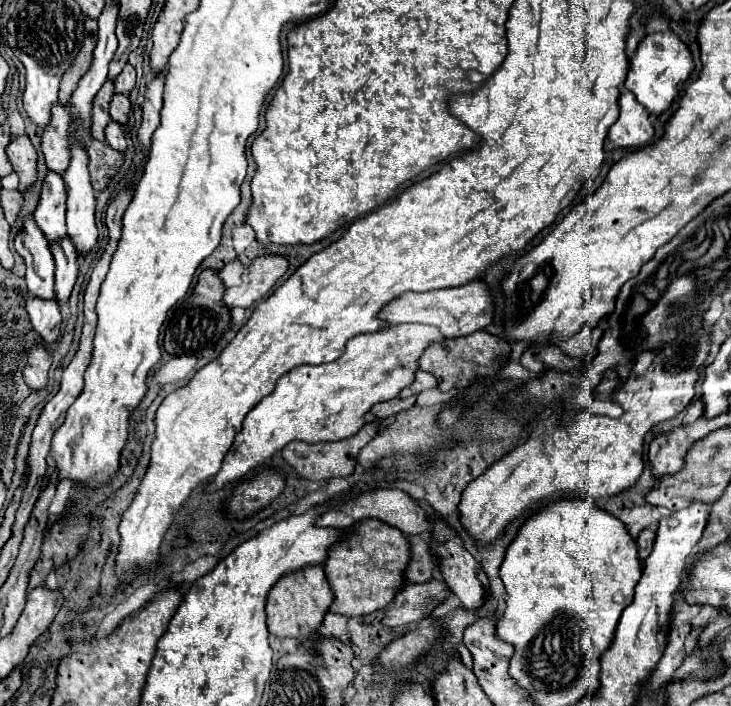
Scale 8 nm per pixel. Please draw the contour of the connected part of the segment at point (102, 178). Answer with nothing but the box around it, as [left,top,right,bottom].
[88,138,124,192]

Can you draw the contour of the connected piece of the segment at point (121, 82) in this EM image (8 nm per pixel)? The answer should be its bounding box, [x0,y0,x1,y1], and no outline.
[114,64,136,96]

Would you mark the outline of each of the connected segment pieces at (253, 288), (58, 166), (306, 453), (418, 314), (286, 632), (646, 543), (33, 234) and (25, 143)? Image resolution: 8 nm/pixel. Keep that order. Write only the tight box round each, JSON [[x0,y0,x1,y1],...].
[[224,256,288,308],[40,102,70,174],[282,422,376,480],[378,282,492,338],[266,564,334,646],[636,528,654,560],[14,216,54,298],[6,136,36,192]]

